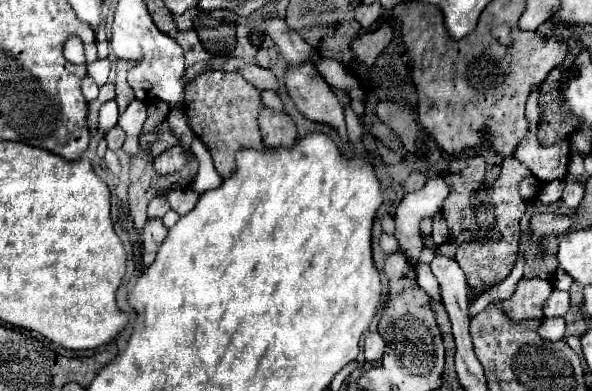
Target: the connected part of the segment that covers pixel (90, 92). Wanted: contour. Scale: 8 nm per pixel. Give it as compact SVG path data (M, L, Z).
M86 75L82 81L82 93L86 97L86 101L94 101L98 97L98 85L92 83L92 79Z

